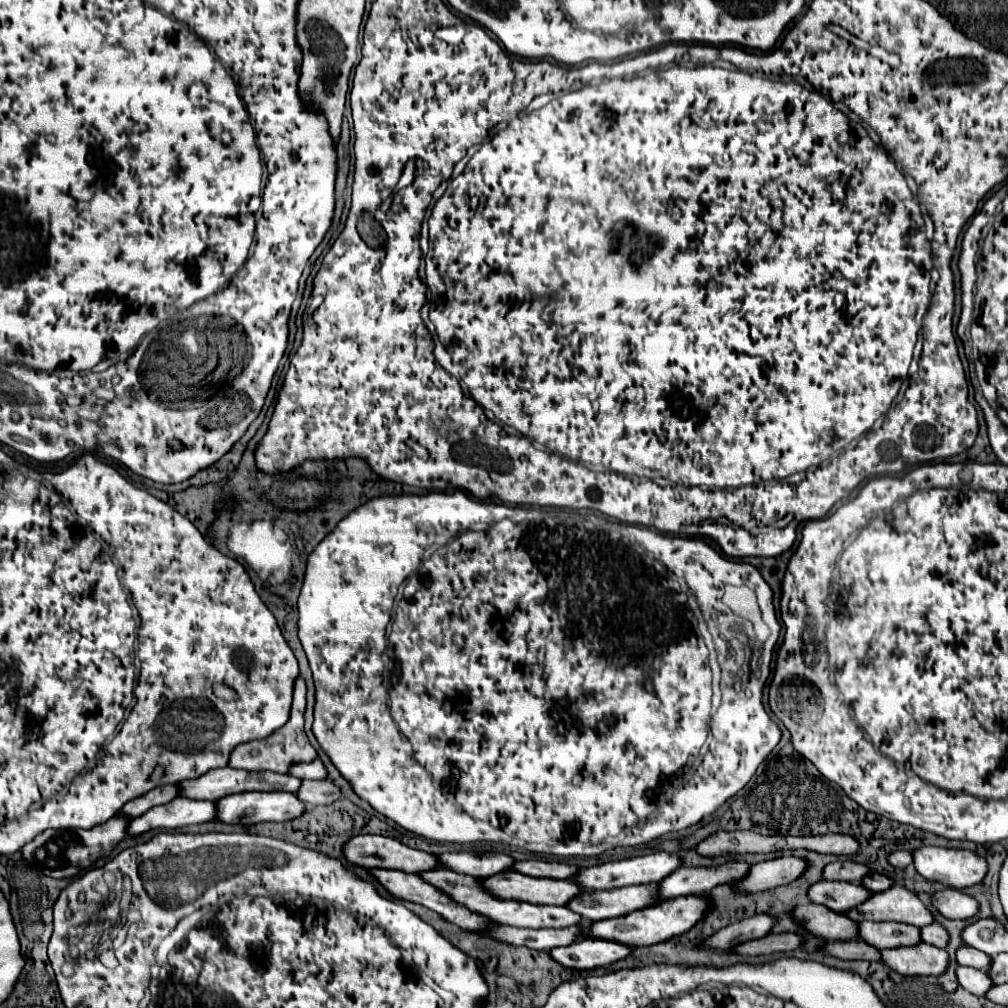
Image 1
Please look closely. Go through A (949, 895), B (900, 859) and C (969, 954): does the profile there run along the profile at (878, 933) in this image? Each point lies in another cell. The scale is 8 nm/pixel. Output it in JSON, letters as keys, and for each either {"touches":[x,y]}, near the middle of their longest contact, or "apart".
{"A":"apart","B":"apart","C":"apart"}

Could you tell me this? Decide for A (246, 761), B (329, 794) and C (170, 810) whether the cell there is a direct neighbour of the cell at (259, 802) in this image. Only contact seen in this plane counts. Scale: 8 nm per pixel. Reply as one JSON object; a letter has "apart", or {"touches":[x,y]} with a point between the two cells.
{"A":"apart","B":{"touches":[302,800]},"C":{"touches":[217,810]}}

